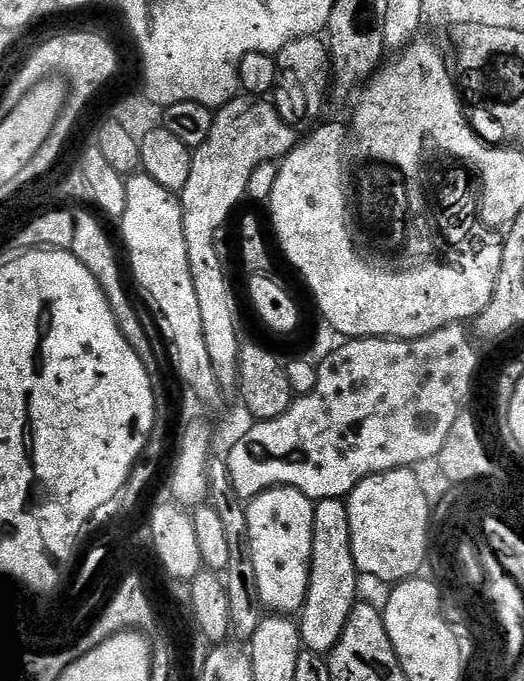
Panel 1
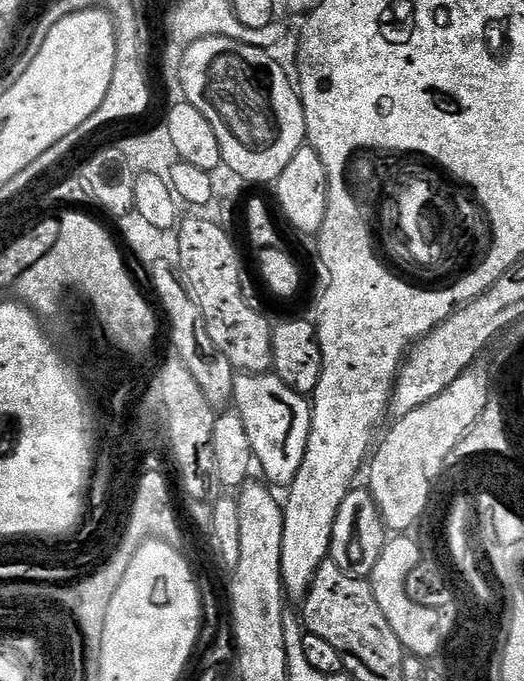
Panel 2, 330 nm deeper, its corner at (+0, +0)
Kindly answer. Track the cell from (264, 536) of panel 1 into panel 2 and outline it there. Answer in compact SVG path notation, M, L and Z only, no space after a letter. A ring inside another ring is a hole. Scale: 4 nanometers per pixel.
M271 371L266 372L241 372L234 382L234 394L232 395L234 411L242 418L246 426L246 438L250 438L252 455L255 463L264 471L263 479L269 485L284 484L290 486L298 474L298 466L302 466L302 458L306 458L308 439L312 429L312 405L309 397L298 394L282 382Z

